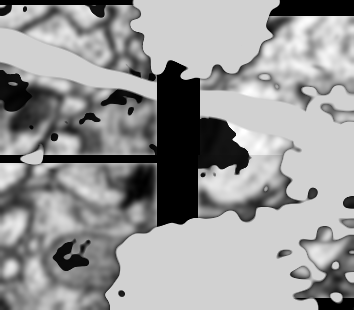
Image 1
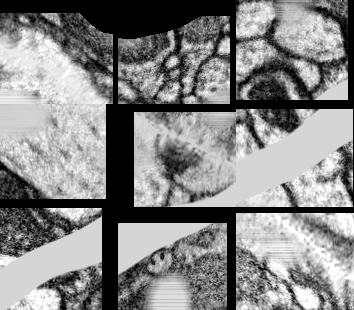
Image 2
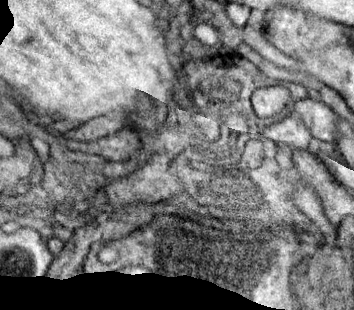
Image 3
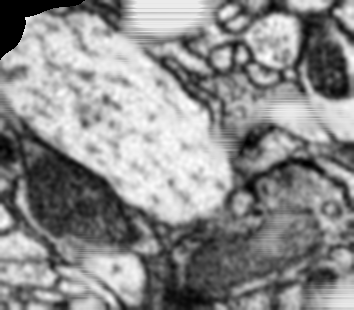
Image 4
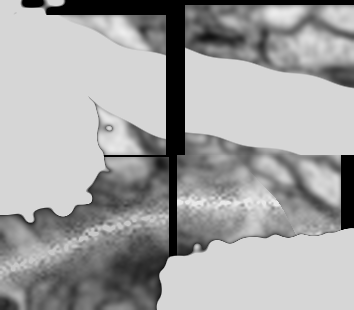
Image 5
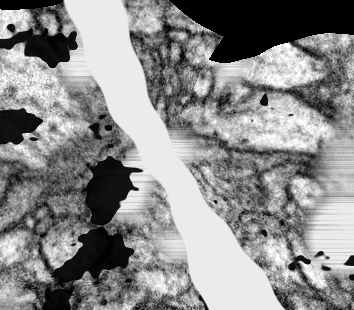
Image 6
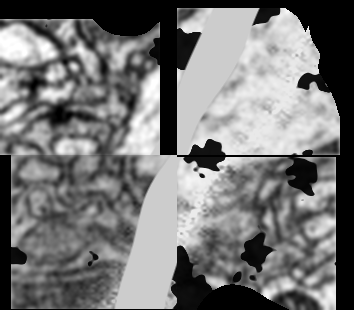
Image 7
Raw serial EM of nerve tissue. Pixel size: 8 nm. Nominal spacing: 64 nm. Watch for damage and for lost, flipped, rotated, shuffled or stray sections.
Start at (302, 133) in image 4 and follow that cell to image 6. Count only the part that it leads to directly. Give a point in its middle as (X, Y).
(308, 194)

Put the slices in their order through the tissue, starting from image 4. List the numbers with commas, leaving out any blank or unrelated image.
4, 2, 1, 5, 7, 3, 6

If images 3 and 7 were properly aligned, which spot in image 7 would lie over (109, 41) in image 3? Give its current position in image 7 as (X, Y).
(229, 109)

